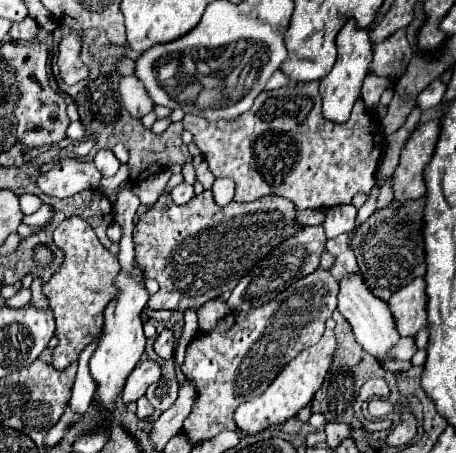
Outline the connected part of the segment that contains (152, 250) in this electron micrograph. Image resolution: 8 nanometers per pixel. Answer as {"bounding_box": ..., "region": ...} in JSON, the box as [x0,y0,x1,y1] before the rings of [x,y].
{"bounding_box":[133,191,303,311],"region":[[[203,191],[201,195],[195,195],[187,205],[175,205],[171,195],[165,193],[145,215],[139,217],[133,241],[135,241],[135,259],[139,269],[145,277],[151,277],[159,281],[159,291],[149,297],[149,309],[175,309],[185,311],[189,307],[197,309],[203,303],[217,299],[223,291],[231,291],[235,283],[245,275],[245,271],[251,271],[255,263],[263,261],[269,251],[273,251],[279,243],[289,239],[293,233],[299,233],[303,225],[295,219],[297,211],[295,205],[289,199],[283,197],[263,197],[251,203],[227,203],[225,207],[219,207],[213,199],[211,191]]]}

